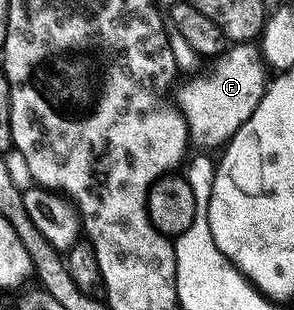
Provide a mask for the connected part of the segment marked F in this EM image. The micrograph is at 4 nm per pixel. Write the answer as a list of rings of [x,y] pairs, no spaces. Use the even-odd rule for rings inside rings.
[[[256,43],[233,44],[226,47],[212,61],[209,72],[201,72],[190,80],[182,79],[176,85],[177,102],[182,118],[188,124],[188,139],[197,143],[201,150],[220,149],[255,114],[255,106],[263,98],[267,87],[267,65]],[[181,84],[181,85],[180,85]]]

